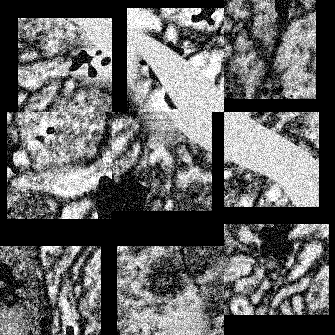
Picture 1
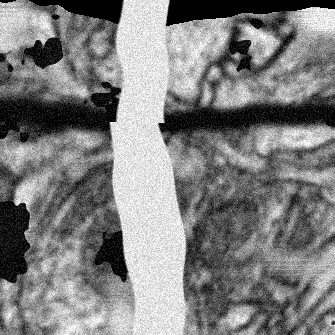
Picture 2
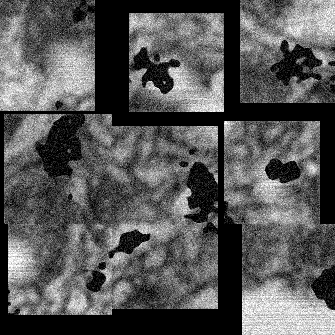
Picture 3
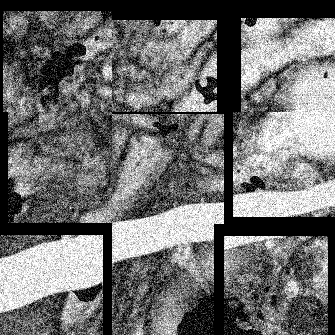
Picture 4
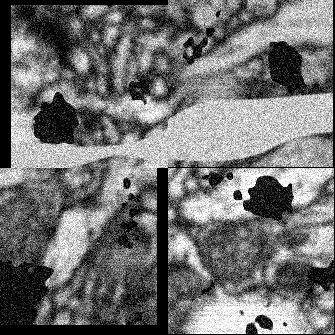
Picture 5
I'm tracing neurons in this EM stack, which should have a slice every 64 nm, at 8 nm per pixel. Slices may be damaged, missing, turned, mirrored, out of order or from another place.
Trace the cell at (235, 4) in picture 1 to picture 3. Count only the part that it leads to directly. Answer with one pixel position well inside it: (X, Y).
(158, 257)

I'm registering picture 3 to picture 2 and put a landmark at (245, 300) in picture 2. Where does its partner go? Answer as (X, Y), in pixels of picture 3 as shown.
(274, 273)

